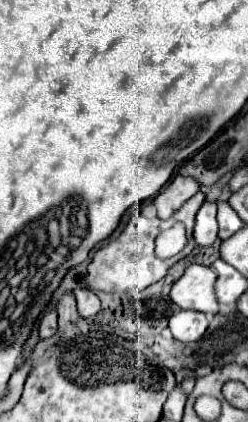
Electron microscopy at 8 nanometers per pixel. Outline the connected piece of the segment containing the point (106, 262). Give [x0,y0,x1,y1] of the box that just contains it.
[85,191,205,293]

